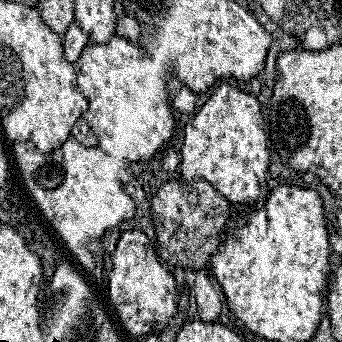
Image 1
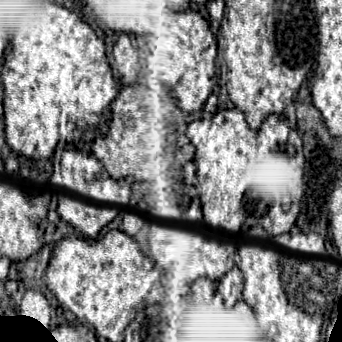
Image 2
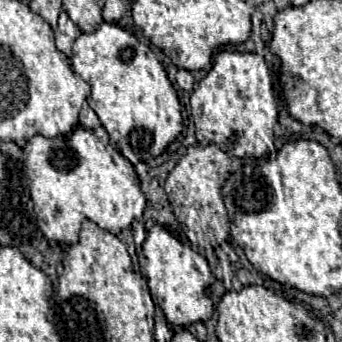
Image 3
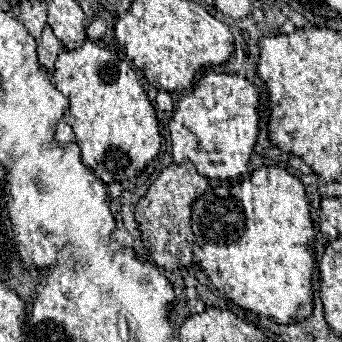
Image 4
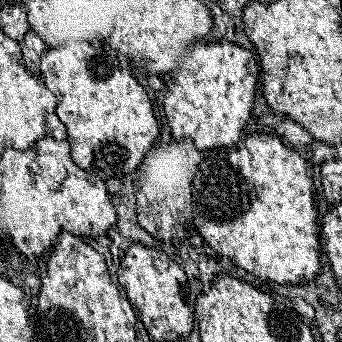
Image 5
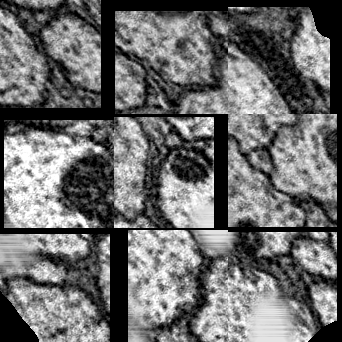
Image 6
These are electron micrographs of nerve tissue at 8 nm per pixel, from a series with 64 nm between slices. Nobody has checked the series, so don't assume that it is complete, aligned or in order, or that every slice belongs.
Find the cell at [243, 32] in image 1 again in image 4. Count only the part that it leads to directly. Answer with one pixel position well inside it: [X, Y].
[166, 33]

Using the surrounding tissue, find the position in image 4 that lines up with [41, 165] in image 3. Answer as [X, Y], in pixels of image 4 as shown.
[25, 188]

